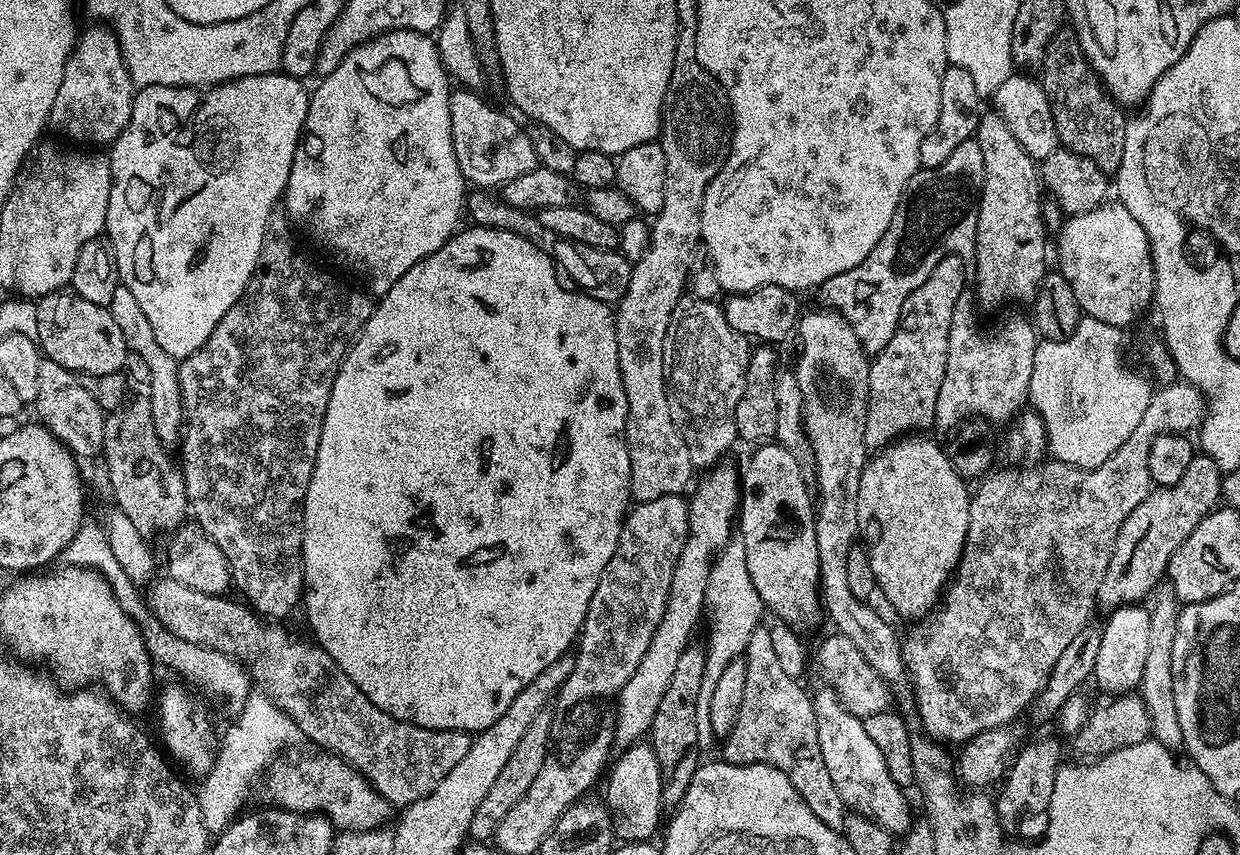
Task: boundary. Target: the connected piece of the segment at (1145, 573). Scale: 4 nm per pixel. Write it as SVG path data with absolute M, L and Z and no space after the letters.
M1203 454L1193 455L1190 470L1186 470L1186 474L1182 474L1182 478L1169 488L1153 487L1145 500L1130 510L1130 518L1126 518L1126 522L1122 522L1122 530L1118 530L1118 538L1110 554L1110 566L1106 566L1106 578L1102 578L1102 586L1098 586L1097 605L1111 610L1147 601L1156 585L1165 579L1174 550L1178 550L1178 546L1190 538L1194 526L1198 526L1198 522L1217 507L1221 496L1220 468Z

